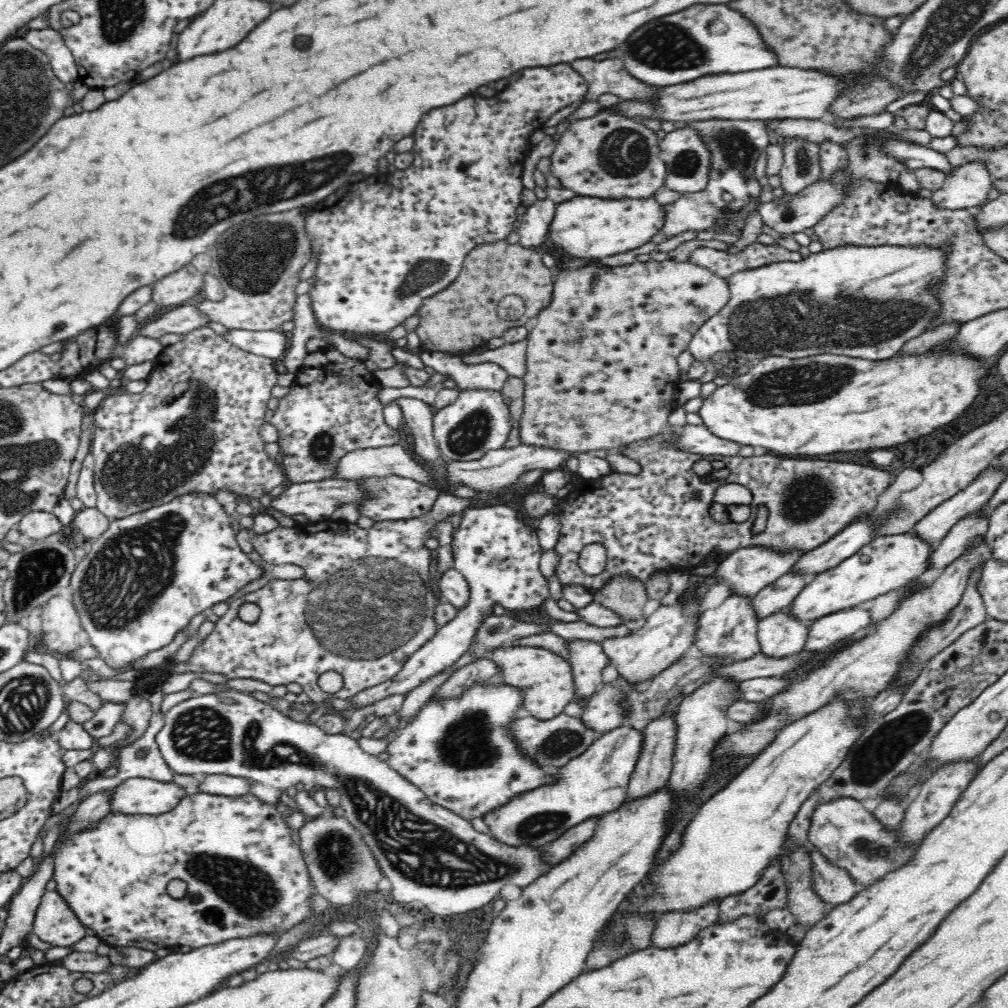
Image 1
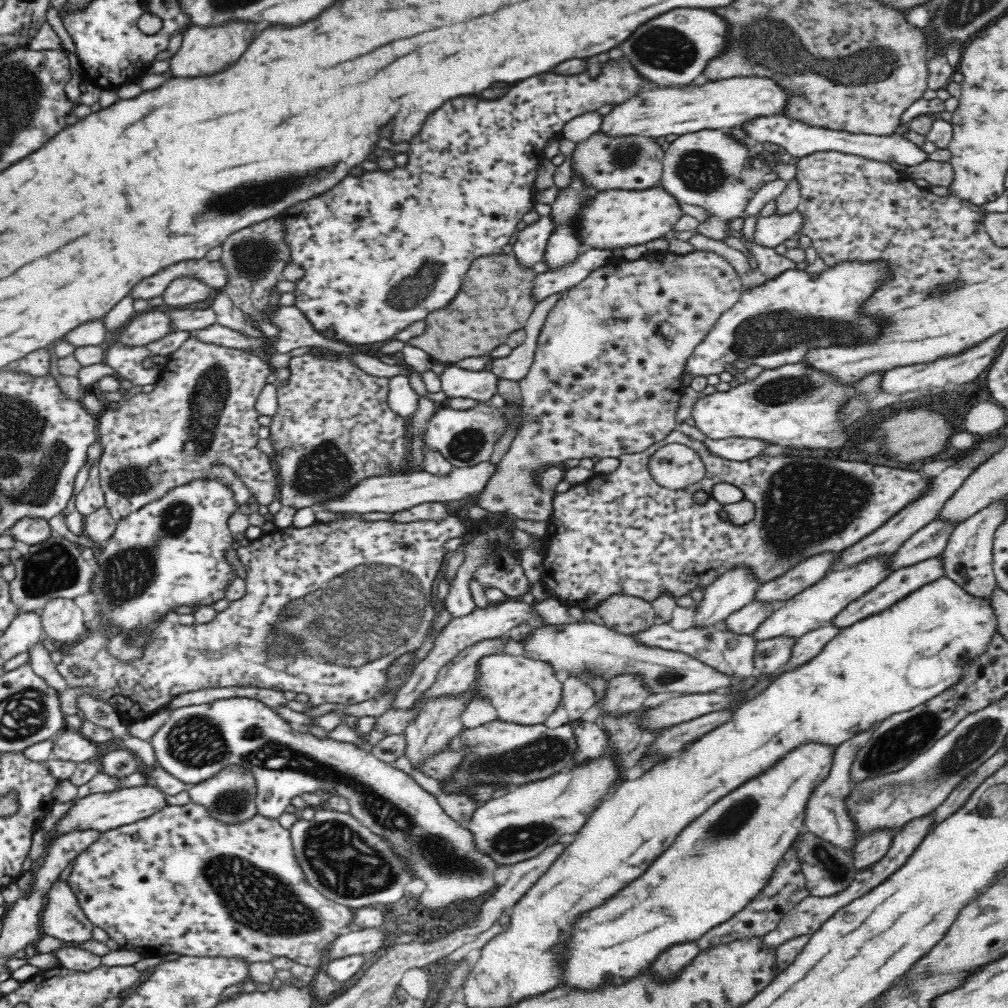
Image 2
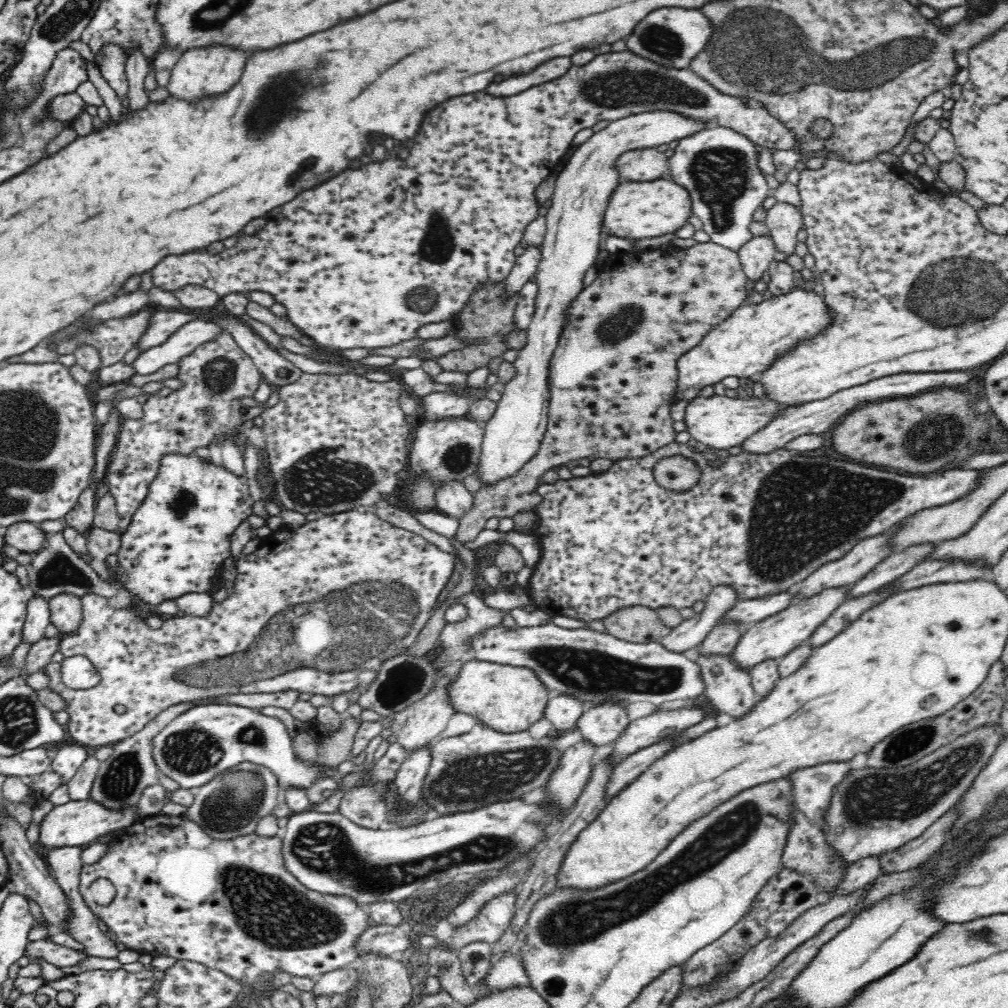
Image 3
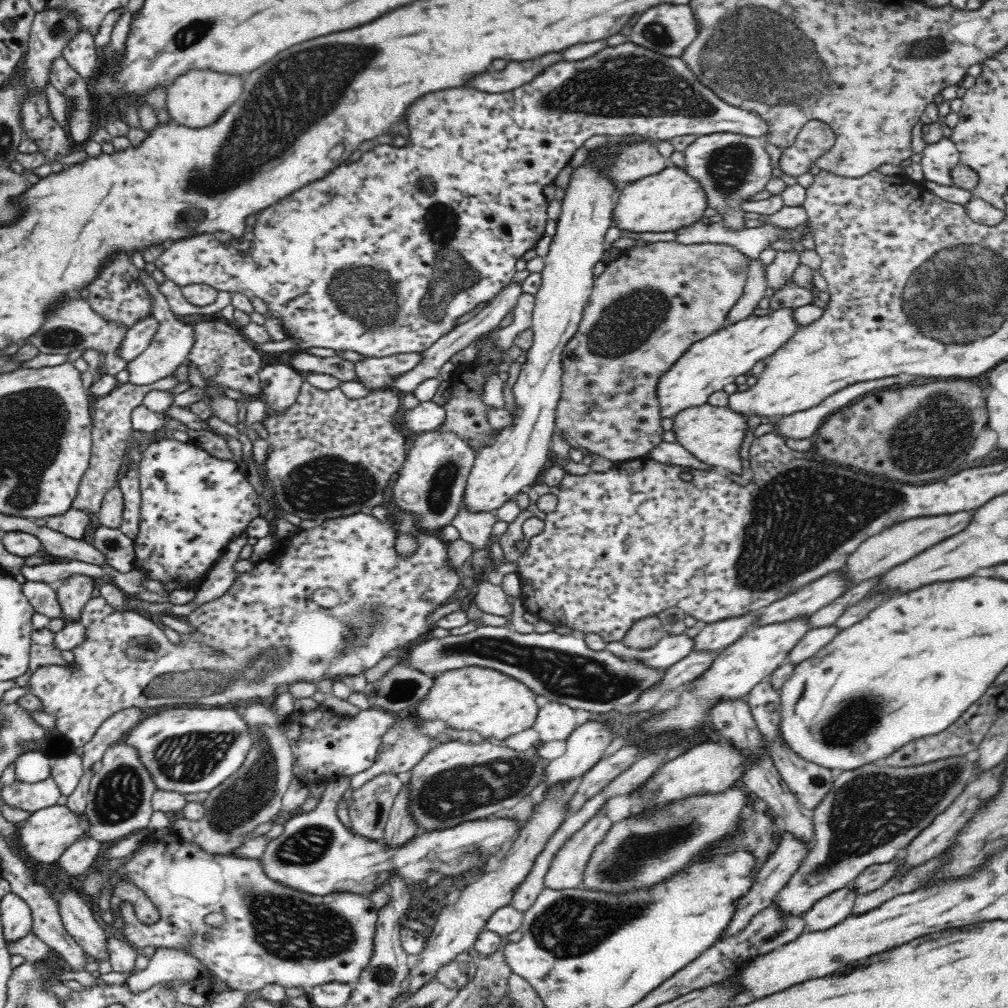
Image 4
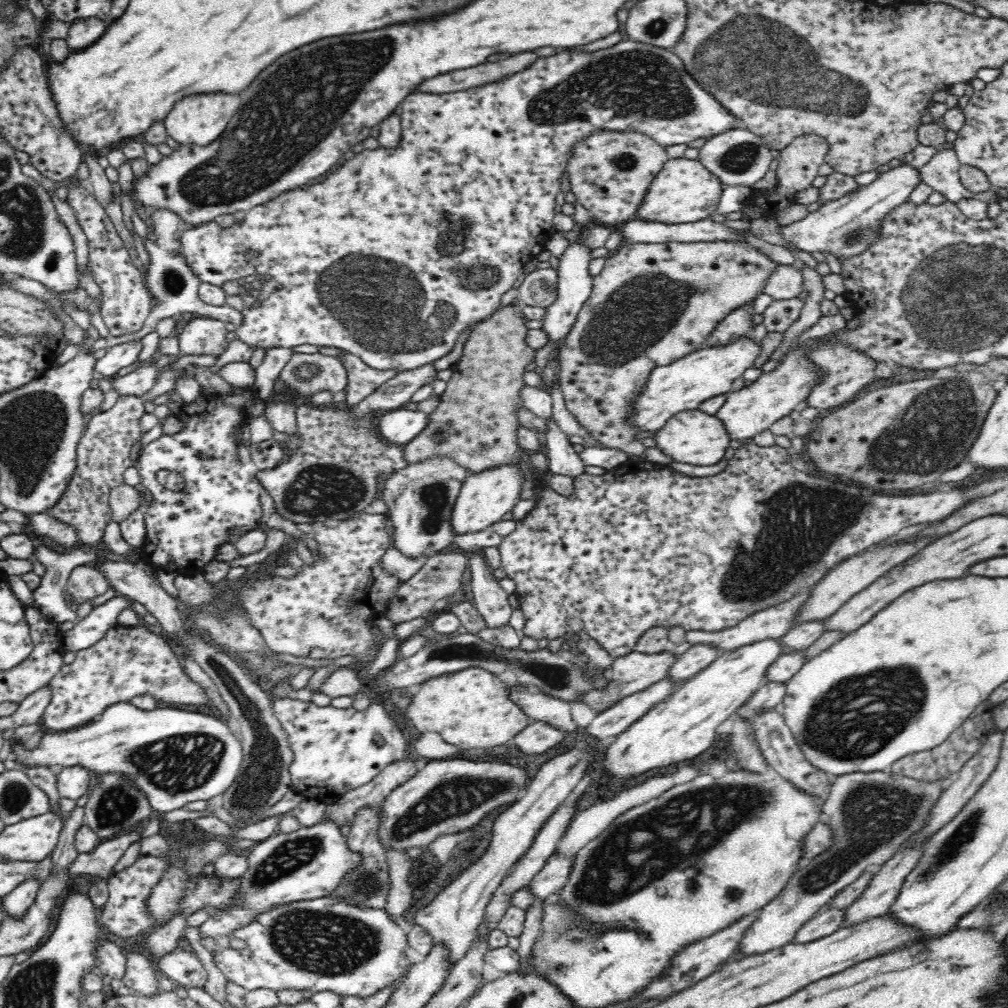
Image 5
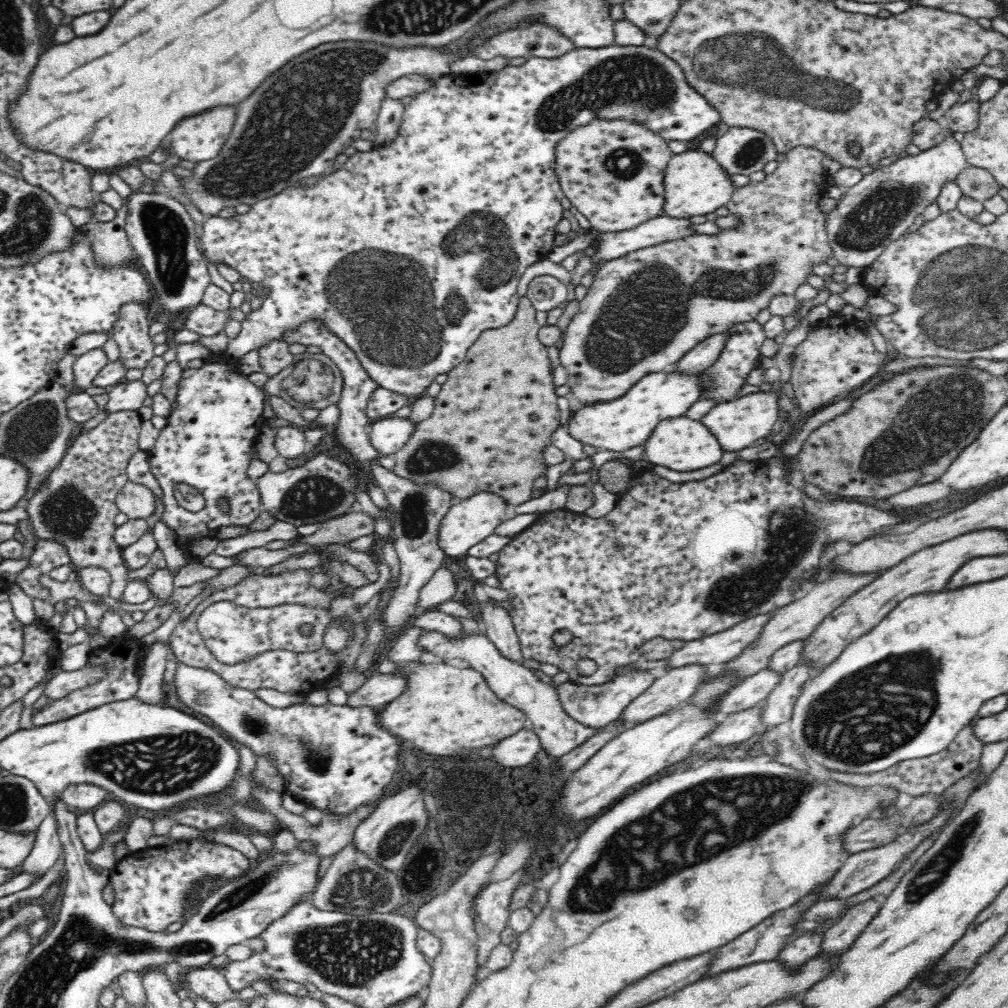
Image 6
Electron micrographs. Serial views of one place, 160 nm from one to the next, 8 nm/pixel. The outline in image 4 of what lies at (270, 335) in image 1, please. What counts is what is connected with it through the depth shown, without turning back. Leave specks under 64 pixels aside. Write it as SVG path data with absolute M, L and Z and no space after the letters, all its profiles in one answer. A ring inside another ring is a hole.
M145 268L139 270L139 272L142 283L145 284L146 290L150 292L150 297L152 297L152 316L158 321L156 334L154 334L154 338L152 338L148 348L127 364L129 383L136 386L144 386L172 375L180 364L187 359L190 348L194 344L194 337L192 337L192 325L178 321L176 316L171 313L169 303L164 299L158 284L156 284L152 276Z

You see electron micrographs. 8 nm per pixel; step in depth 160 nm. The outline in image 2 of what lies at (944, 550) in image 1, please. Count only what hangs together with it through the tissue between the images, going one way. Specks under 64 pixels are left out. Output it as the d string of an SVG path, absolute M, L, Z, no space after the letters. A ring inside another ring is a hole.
M934 557L918 564L892 571L886 578L882 579L882 582L878 582L872 590L868 590L860 598L856 598L849 605L846 605L830 620L830 623L840 629L856 624L863 618L868 618L868 616L876 614L876 612L882 612L882 610L890 608L892 604L896 604L898 600L902 600L910 592L918 590L924 584L930 584L930 582L934 582L940 577L942 577L942 561L940 561L940 557Z

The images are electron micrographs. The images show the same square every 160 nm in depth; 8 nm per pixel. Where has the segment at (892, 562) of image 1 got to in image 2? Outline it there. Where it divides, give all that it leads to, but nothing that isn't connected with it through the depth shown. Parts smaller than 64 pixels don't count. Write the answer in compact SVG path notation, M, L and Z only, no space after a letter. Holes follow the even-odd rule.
M888 555L877 559L868 559L852 568L830 570L816 584L806 590L799 592L790 600L781 603L766 617L760 626L754 630L752 637L756 643L773 639L776 637L786 637L786 639L796 639L804 636L807 632L816 630L826 624L838 614L850 602L860 598L862 594L872 590L878 582L890 574L890 569L886 567L889 562Z

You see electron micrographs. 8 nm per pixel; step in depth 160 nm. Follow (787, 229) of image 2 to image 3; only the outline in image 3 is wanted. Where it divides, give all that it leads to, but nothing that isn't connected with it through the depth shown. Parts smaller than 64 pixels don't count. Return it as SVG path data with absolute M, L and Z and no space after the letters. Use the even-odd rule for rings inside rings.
M752 238L750 242L744 244L738 251L743 272L747 279L756 283L763 278L763 273L768 271L773 262L776 248L772 238Z

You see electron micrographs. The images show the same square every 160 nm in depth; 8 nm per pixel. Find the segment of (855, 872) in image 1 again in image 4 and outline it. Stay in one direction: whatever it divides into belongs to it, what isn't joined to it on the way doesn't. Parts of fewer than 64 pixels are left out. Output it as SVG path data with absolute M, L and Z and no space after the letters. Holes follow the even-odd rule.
M766 677L764 681L760 681L747 694L746 701L756 722L756 728L761 733L765 747L773 760L774 766L778 769L783 782L806 808L810 808L810 810L816 808L833 786L834 781L830 773L831 770L802 758L794 750L790 749L790 746L784 741L784 737L782 736L781 699L779 691L772 687L769 677Z

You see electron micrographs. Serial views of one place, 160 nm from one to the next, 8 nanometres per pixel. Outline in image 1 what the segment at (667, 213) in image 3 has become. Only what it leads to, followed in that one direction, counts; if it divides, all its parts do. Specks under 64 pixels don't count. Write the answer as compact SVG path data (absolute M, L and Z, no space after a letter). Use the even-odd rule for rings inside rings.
M575 196L557 204L550 238L566 255L576 258L600 260L606 256L628 252L651 242L664 226L666 211L656 197L650 198L598 198Z

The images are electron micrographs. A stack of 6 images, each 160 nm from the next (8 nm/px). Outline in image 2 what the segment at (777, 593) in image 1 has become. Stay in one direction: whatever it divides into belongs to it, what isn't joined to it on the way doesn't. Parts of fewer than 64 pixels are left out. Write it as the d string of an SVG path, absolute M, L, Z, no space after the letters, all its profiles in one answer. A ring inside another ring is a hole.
M750 601L746 606L742 606L728 615L723 621L724 628L738 635L752 635L754 630L760 626L760 622L764 620L775 608L778 603L770 603L762 605L756 601Z

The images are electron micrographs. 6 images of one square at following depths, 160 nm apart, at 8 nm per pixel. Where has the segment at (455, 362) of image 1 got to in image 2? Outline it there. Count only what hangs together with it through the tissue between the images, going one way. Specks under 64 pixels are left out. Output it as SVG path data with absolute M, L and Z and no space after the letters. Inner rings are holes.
M454 364L447 365L446 372L440 375L442 382L439 400L471 398L484 403L497 393L498 380L493 372L470 372L460 370Z

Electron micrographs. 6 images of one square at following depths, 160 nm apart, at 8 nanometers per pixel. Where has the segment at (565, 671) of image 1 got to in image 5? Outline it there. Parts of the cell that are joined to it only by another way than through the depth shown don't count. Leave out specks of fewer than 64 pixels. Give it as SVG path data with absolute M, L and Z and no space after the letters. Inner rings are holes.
M478 667L428 678L415 687L415 694L403 711L419 734L440 734L444 742L460 750L507 746L532 723L508 697L508 684L489 670Z

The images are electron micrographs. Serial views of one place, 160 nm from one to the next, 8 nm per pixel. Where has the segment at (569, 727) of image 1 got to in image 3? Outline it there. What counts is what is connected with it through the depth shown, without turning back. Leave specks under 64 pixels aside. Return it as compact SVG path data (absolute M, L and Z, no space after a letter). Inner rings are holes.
M478 724L468 734L441 737L430 748L432 761L422 782L422 803L441 817L518 800L524 794L546 786L561 758L554 748L558 736L550 734L536 740L527 731L499 734Z

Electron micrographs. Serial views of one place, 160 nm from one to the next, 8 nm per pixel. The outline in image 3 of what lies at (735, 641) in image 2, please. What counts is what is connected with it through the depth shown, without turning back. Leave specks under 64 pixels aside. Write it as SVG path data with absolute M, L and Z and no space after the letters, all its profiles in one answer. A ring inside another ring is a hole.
M716 655L715 657L698 657L701 666L703 683L705 684L704 696L718 716L728 715L735 720L744 718L756 706L757 698L751 685L751 673L740 671L728 655Z

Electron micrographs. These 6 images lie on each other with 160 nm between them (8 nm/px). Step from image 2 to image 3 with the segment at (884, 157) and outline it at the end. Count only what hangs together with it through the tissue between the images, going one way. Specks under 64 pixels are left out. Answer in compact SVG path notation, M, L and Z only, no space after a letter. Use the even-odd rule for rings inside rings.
M624 50L624 52L610 52L602 54L602 66L598 64L586 64L586 66L572 66L564 76L554 78L550 82L540 84L540 86L531 86L528 90L523 90L512 96L490 96L486 92L476 92L476 94L464 94L450 98L442 102L440 106L432 108L424 122L420 125L418 134L414 136L414 144L409 148L409 156L405 159L398 157L398 150L388 145L385 151L385 157L381 161L372 161L361 165L358 169L346 168L342 172L334 175L330 180L318 184L297 194L297 197L284 206L274 208L266 216L266 224L258 230L257 234L246 235L240 238L240 241L234 248L226 248L219 254L205 252L205 249L188 252L185 254L170 254L161 262L158 262L152 268L152 277L154 277L154 286L159 286L164 290L174 290L186 285L200 285L209 288L225 298L229 294L247 293L253 290L267 292L272 295L276 303L280 303L286 309L286 318L292 325L298 328L299 332L308 335L316 346L322 346L324 349L332 351L346 350L346 348L368 348L370 350L377 348L386 348L400 345L417 337L419 328L432 322L444 322L452 320L456 314L462 312L466 306L470 306L470 300L475 292L490 283L503 282L515 266L517 246L521 246L524 239L525 230L530 222L534 222L538 216L537 201L538 185L541 185L555 170L558 164L562 163L564 155L572 148L572 140L578 132L581 131L581 124L592 125L602 120L614 122L630 115L656 112L664 110L666 112L676 113L704 123L704 125L724 127L732 129L749 138L755 144L765 148L774 148L774 150L792 150L798 139L794 133L786 129L782 122L774 118L769 111L762 106L752 106L748 101L741 98L730 98L716 90L709 82L702 80L690 68L672 68L664 66L646 58L638 58L638 54Z

